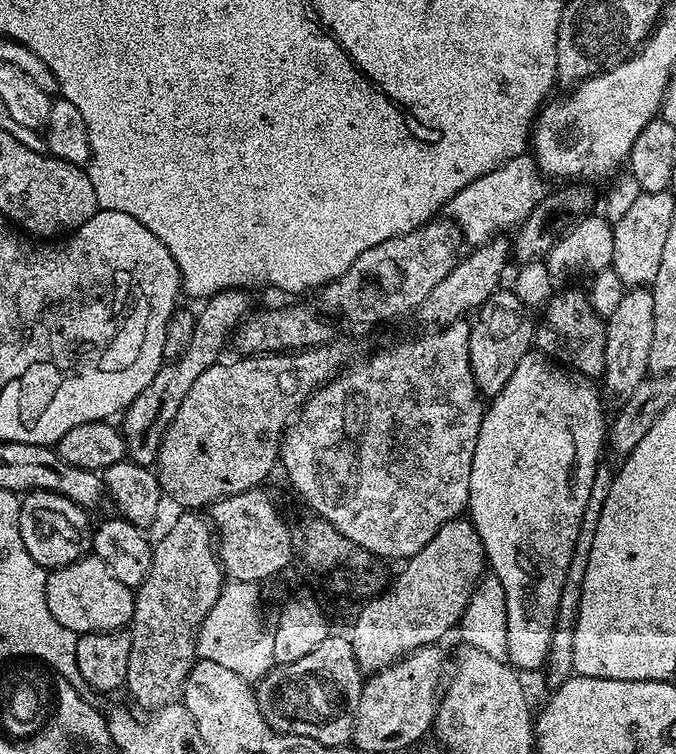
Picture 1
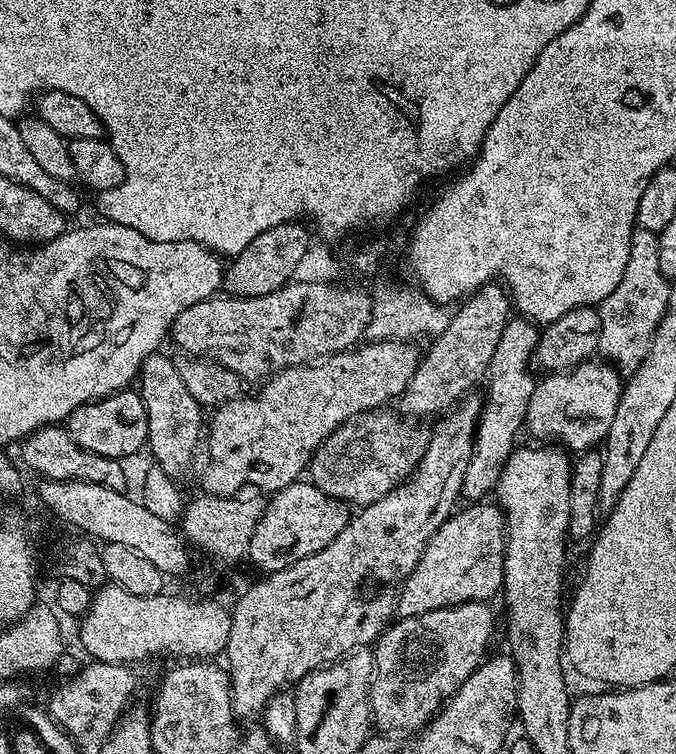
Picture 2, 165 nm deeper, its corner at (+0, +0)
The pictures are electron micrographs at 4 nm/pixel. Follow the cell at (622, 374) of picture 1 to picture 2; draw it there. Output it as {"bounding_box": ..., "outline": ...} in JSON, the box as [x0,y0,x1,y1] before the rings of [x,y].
{"bounding_box":[524,358,622,454],"outline":[[[593,358],[567,372],[553,372],[543,378],[530,398],[524,420],[526,432],[536,439],[533,441],[555,442],[572,454],[595,449],[607,438],[610,422],[614,422],[622,391],[621,373],[611,363]]]}

